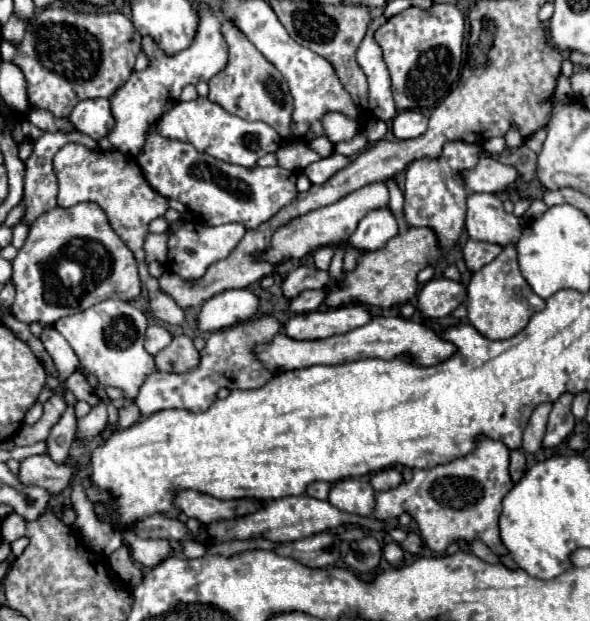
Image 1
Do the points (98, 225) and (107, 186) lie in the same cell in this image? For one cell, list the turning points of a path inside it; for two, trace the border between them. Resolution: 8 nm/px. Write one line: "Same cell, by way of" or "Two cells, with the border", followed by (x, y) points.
Two cells, with the border (62, 207), (71, 208), (76, 204), (81, 204), (83, 201), (95, 202), (104, 210), (110, 226), (112, 226), (114, 232), (118, 234), (130, 250)

